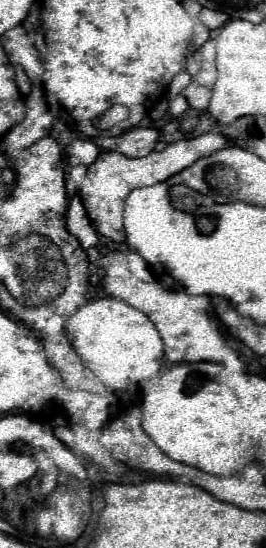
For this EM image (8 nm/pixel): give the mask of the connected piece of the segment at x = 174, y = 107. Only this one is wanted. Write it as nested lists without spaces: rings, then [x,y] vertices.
[[[179,95],[179,97],[175,97],[175,99],[169,101],[168,113],[172,117],[179,117],[180,115],[183,115],[188,108],[189,105],[187,101]]]

